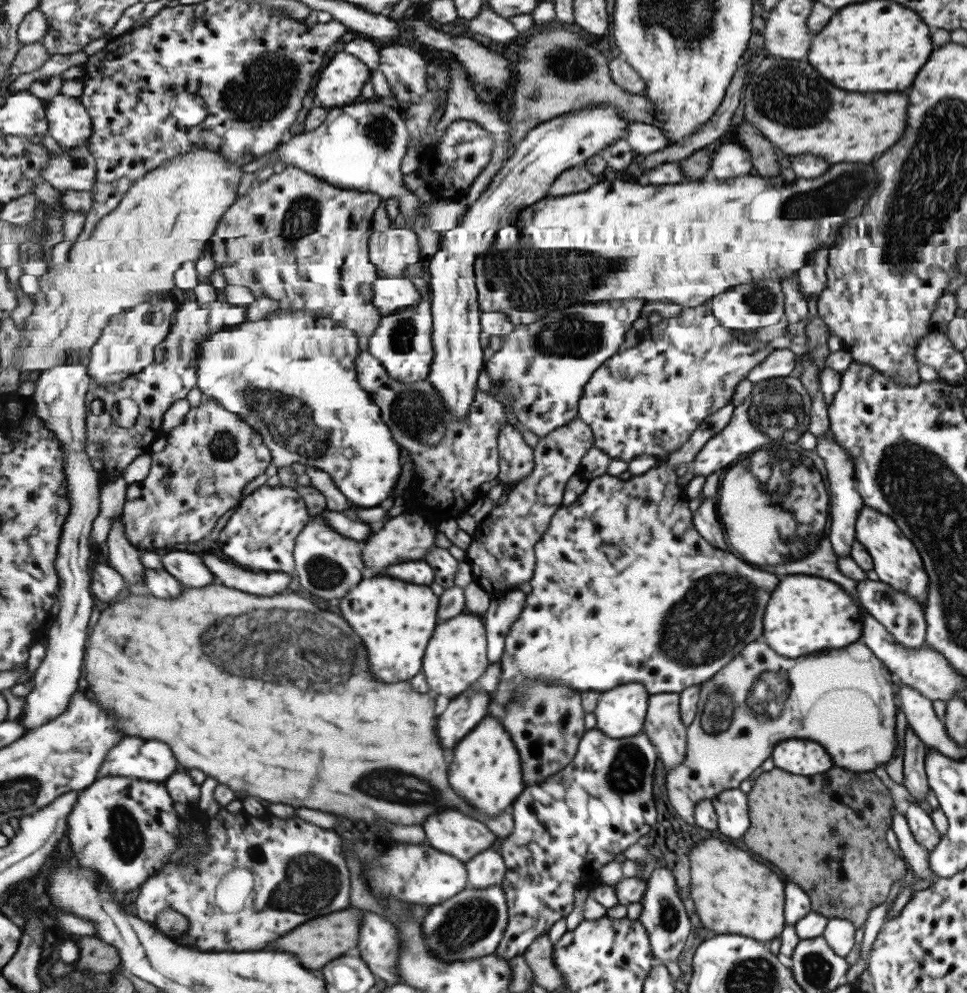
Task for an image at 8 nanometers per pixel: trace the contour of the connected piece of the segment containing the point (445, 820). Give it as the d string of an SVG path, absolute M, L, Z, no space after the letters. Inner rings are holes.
M457 810L437 814L423 826L431 845L465 863L493 848L499 839L484 822Z

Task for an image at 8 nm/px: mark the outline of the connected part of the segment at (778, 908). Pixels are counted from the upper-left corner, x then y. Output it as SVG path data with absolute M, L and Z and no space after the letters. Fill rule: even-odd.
M709 838L689 852L689 892L701 924L711 934L738 934L768 944L784 926L783 884L743 850Z

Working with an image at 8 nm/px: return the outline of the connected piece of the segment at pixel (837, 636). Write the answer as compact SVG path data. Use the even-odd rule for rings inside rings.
M791 574L773 590L763 614L763 638L771 650L785 658L797 658L827 648L843 649L859 641L862 614L857 603L835 582Z

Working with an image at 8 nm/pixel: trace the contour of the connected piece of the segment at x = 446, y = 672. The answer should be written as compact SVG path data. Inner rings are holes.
M466 611L450 618L445 624L439 624L439 630L435 632L435 642L431 642L431 646L427 648L423 672L427 674L430 692L443 694L452 701L473 688L489 665L486 623L482 616Z

